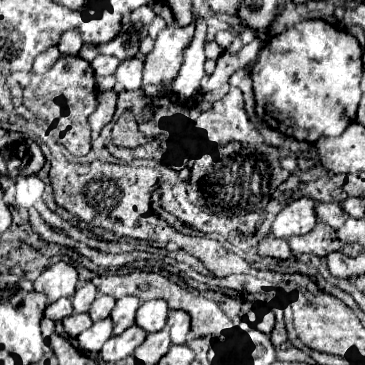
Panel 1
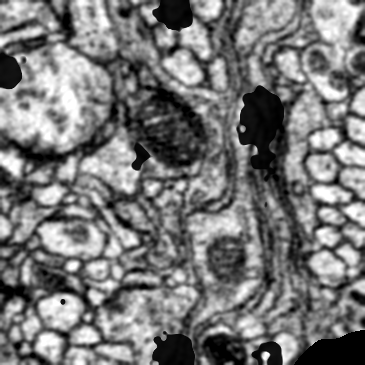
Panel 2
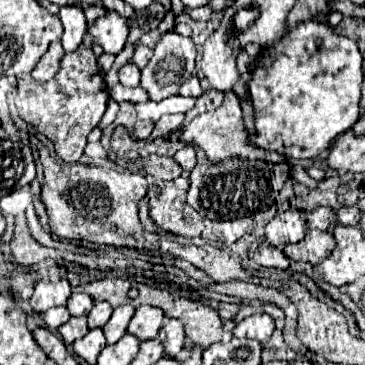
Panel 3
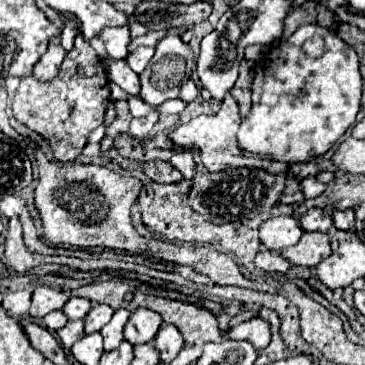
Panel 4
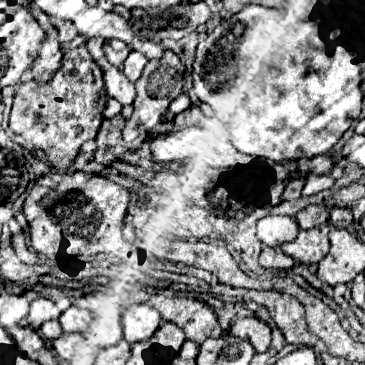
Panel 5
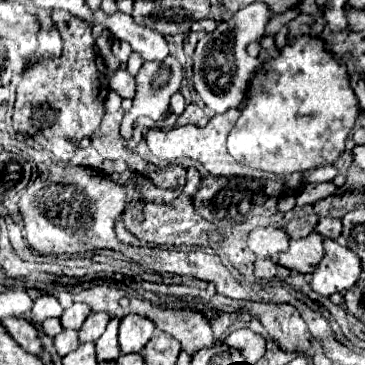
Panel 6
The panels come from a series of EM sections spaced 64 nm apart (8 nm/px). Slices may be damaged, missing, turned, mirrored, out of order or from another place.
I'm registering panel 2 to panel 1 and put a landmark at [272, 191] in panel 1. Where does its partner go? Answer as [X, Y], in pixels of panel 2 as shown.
[160, 96]

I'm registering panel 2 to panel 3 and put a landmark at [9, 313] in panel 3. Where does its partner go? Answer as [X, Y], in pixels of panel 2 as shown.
[364, 301]

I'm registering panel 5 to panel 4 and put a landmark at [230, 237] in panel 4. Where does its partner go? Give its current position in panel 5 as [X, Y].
[233, 231]

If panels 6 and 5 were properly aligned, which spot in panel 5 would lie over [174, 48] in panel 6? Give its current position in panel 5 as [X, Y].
[171, 54]

